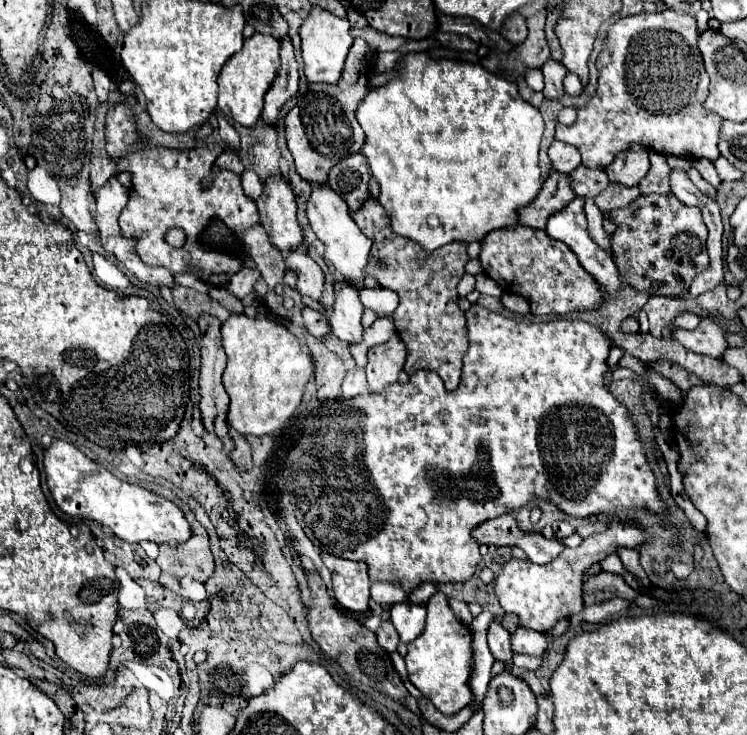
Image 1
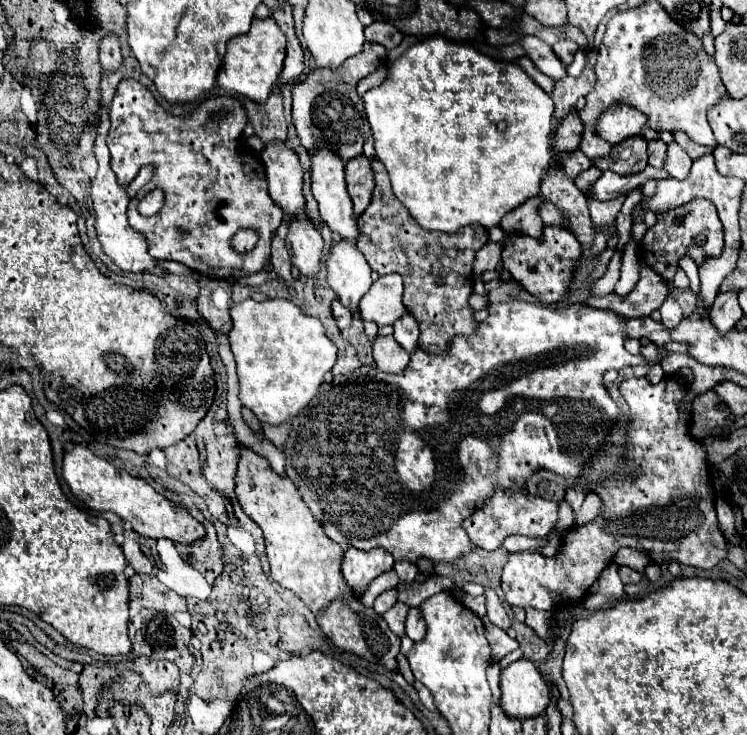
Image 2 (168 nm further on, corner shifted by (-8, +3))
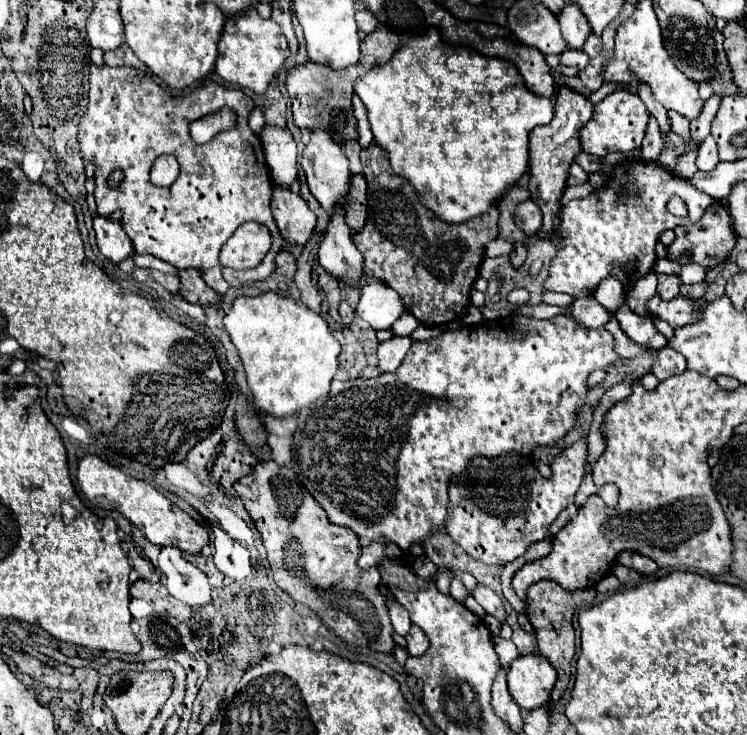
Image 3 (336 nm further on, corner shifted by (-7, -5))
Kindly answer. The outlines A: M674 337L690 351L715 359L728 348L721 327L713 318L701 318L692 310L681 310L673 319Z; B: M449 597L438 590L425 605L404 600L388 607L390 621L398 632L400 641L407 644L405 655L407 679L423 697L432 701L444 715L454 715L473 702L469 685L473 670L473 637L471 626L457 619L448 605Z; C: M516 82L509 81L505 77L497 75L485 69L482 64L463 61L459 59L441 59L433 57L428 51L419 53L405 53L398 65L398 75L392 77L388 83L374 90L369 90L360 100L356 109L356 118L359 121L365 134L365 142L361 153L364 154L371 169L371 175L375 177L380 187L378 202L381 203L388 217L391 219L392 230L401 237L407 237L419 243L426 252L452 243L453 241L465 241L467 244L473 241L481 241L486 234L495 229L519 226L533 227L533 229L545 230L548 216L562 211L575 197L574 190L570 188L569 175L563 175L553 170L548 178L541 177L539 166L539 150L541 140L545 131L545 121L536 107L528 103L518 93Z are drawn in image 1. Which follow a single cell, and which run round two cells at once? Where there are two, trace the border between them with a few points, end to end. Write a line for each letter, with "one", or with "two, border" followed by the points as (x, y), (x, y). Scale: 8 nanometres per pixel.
A: two, border (701, 318), (694, 328), (679, 328), (674, 331)
B: two, border (427, 604), (424, 626), (421, 632), (410, 642), (406, 643)
C: two, border (544, 179), (533, 199), (523, 204), (515, 212), (517, 223)

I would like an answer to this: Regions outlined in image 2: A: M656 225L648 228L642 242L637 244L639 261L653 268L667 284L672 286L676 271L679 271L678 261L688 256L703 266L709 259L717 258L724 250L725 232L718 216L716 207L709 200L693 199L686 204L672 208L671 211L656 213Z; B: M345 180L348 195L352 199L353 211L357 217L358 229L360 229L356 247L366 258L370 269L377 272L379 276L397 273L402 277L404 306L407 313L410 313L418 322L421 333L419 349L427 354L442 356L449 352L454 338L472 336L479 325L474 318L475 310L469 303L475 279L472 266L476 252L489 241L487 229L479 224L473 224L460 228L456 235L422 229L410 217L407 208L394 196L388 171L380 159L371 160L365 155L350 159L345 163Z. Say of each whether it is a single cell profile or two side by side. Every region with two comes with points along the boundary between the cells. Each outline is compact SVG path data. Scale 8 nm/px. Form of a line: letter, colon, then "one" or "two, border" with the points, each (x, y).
A: one
B: two, border (371, 160), (370, 166), (374, 177), (374, 187), (369, 203), (358, 217)

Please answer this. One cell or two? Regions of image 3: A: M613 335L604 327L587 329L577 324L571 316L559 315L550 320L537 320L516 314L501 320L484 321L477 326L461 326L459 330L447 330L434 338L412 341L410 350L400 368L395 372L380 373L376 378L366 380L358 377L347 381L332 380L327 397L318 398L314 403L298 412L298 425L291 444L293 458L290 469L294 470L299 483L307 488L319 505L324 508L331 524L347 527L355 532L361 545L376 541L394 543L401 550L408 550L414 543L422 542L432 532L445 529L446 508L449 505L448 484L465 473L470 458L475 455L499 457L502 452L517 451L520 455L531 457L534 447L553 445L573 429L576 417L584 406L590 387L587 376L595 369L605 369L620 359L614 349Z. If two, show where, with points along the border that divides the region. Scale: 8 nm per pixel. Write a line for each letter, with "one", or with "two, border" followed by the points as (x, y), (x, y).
A: one

